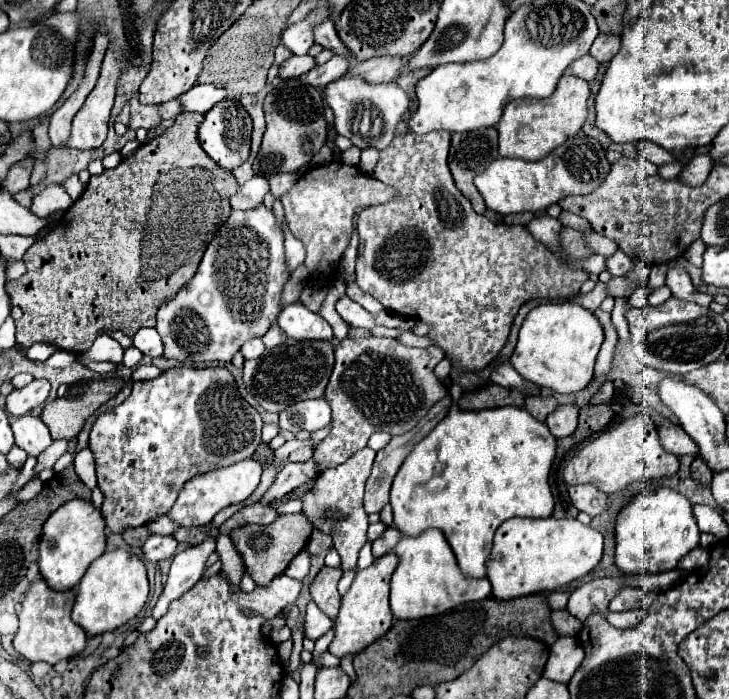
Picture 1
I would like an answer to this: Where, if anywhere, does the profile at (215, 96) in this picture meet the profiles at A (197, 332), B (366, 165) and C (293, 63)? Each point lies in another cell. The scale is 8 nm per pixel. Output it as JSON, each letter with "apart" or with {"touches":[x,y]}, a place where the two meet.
{"A":"apart","B":"apart","C":"apart"}

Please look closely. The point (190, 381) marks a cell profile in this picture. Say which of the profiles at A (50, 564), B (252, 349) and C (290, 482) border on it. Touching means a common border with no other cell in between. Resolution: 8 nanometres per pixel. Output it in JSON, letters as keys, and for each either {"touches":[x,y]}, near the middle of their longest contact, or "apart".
{"A":{"touches":[104,521]},"B":"apart","C":"apart"}

